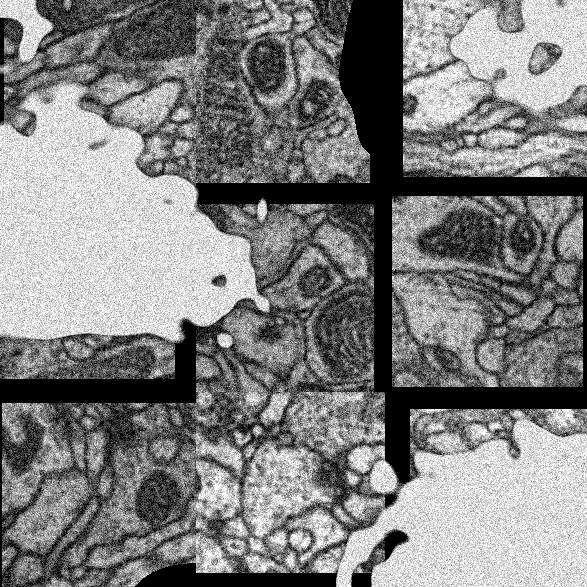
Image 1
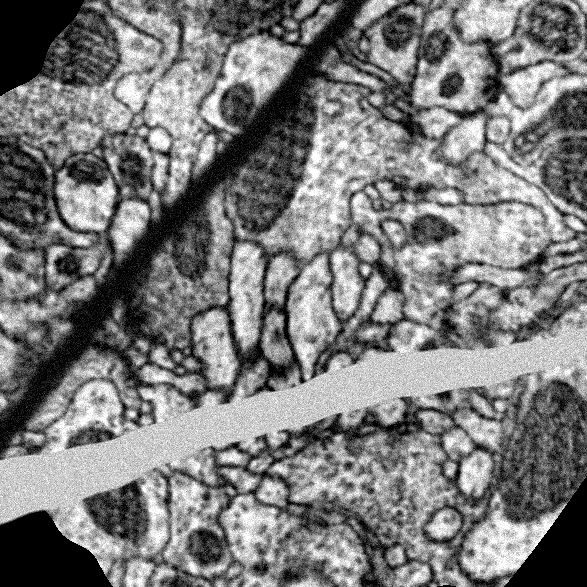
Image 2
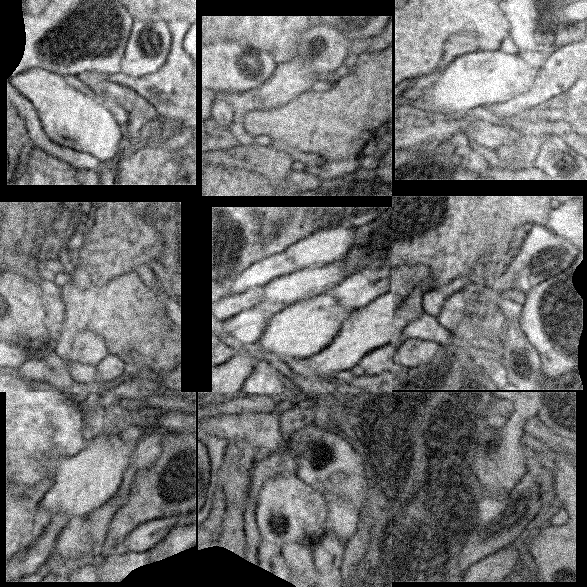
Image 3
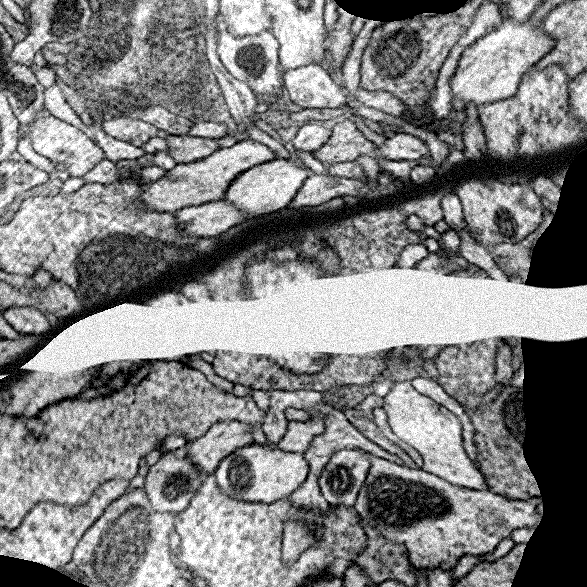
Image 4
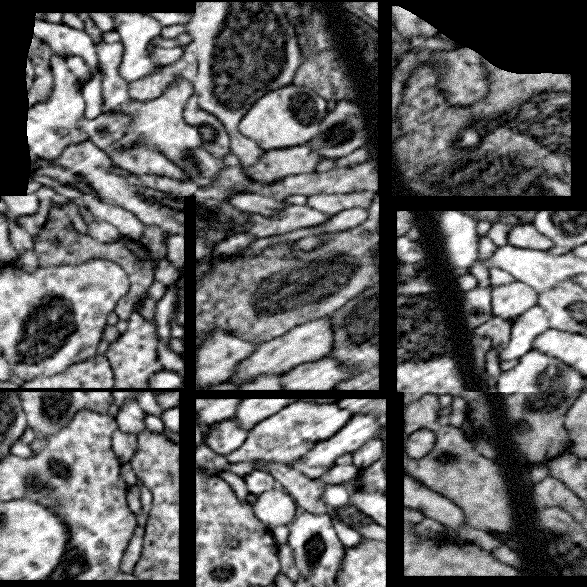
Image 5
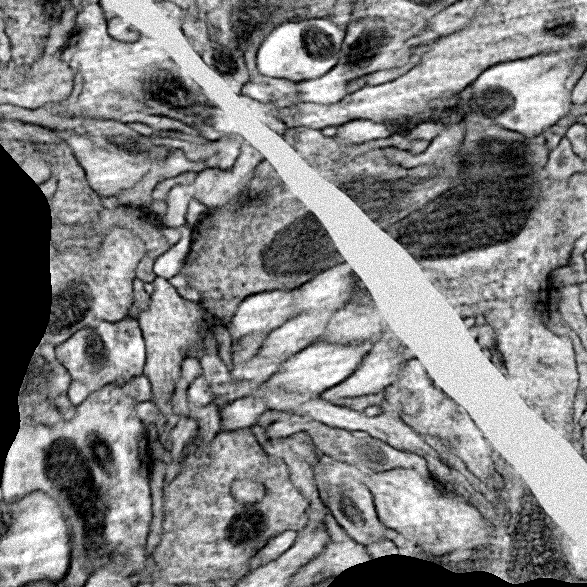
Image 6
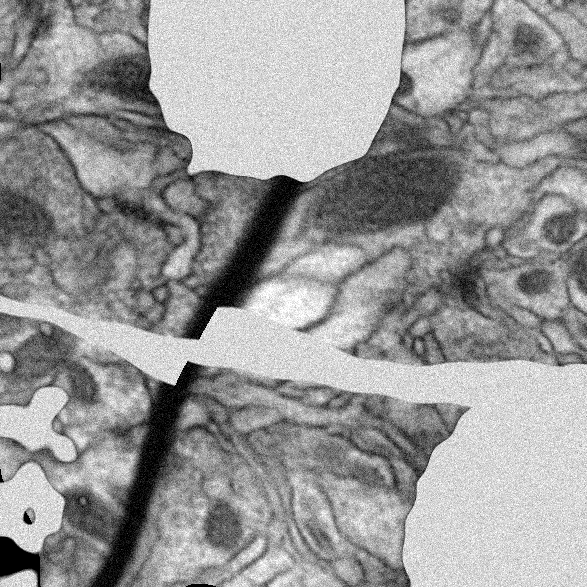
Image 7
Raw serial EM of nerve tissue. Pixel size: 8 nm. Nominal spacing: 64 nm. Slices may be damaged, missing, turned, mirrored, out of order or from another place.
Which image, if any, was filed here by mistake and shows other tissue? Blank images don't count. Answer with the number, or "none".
none

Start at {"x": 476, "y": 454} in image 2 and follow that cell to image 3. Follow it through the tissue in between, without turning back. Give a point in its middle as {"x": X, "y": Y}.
{"x": 116, "y": 572}

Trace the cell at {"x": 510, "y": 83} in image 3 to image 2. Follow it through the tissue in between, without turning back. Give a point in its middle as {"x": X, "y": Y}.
{"x": 255, "y": 71}

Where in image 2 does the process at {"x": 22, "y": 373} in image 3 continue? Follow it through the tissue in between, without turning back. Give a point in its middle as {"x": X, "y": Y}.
{"x": 272, "y": 491}

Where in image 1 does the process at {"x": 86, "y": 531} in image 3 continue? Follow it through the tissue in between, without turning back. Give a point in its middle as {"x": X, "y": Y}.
{"x": 29, "y": 568}

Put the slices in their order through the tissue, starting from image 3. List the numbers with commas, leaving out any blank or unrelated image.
3, 4, 1, 7, 6, 5, 2

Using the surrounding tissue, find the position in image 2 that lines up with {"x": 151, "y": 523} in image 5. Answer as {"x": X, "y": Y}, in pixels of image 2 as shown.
{"x": 352, "y": 513}

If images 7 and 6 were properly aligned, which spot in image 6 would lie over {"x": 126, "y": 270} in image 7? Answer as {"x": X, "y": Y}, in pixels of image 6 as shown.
{"x": 125, "y": 262}

